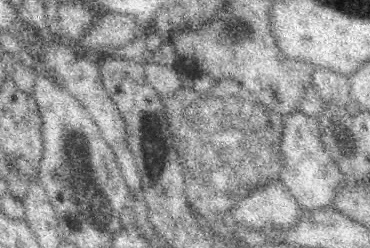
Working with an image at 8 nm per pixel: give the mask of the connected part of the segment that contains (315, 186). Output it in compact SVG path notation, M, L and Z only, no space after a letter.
M294 112L283 119L279 144L279 171L277 179L290 192L290 196L301 210L313 211L331 207L335 188L345 178L338 165L320 144L320 129L317 118L304 112Z

